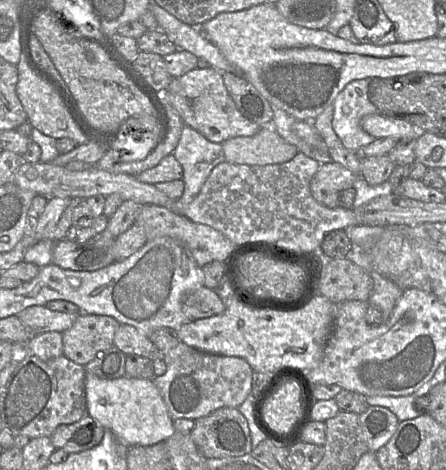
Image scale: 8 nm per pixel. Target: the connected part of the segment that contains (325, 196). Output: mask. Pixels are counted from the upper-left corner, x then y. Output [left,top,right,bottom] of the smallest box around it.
[310,161,355,208]

